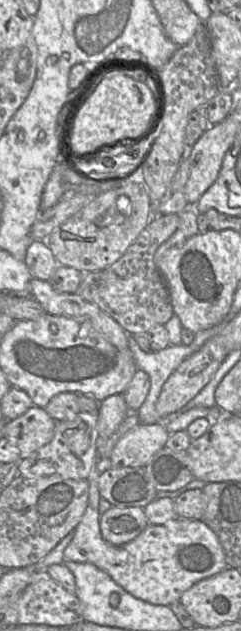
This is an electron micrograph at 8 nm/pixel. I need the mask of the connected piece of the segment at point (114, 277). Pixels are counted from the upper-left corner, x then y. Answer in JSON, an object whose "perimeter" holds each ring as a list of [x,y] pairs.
{"perimeter":[[[154,213],[123,256],[101,271],[85,273],[76,293],[106,312],[128,334],[146,334],[151,328],[164,325],[174,310],[166,281],[155,263],[155,253],[176,232],[179,224],[178,214]]]}

